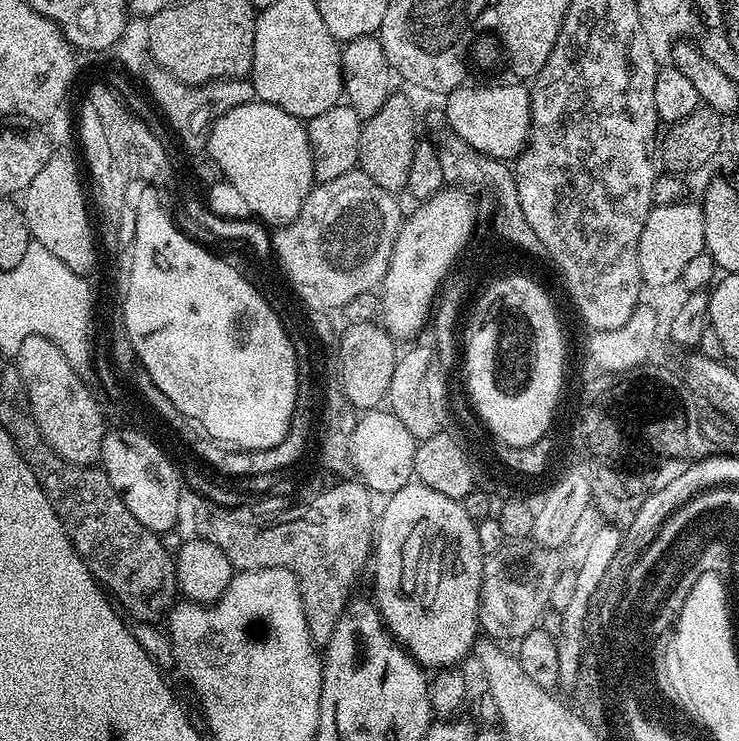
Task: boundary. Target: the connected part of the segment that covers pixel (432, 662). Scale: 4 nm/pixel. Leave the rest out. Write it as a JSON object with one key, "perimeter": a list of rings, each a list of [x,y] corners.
{"perimeter":[[[413,482],[402,486],[402,490],[391,493],[387,497],[384,509],[379,509],[378,519],[374,524],[374,564],[376,560],[376,596],[374,603],[380,609],[380,618],[384,622],[388,633],[404,647],[404,651],[416,660],[420,667],[425,670],[451,669],[459,665],[459,660],[464,655],[473,651],[474,645],[478,640],[478,625],[480,622],[480,587],[484,577],[484,551],[482,546],[478,546],[477,521],[466,514],[463,503],[454,498],[446,498],[446,494],[438,494],[438,490],[430,490],[430,486]]]}

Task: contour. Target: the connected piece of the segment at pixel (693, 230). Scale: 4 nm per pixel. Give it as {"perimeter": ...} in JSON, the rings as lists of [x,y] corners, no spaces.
{"perimeter":[[[683,200],[655,205],[647,216],[638,242],[638,266],[641,281],[650,287],[663,286],[680,279],[689,261],[704,252],[705,231],[699,203]]]}

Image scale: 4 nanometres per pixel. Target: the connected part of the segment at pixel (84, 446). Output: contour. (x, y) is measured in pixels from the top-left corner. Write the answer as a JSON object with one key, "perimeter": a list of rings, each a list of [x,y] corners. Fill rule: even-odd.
{"perimeter":[[[41,336],[23,337],[20,351],[15,353],[14,363],[26,386],[32,413],[45,442],[70,462],[95,465],[99,461],[104,441],[106,412],[101,401],[96,401],[95,394],[88,389],[89,381],[79,376],[70,362],[66,362],[66,354],[62,354],[54,342]]]}

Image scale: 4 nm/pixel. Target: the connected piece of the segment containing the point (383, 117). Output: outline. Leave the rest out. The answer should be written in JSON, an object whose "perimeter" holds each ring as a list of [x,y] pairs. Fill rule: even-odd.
{"perimeter":[[[399,94],[388,96],[386,102],[382,102],[382,110],[362,123],[359,171],[378,182],[382,190],[393,194],[403,193],[408,186],[410,162],[414,159],[417,143],[415,106]]]}

